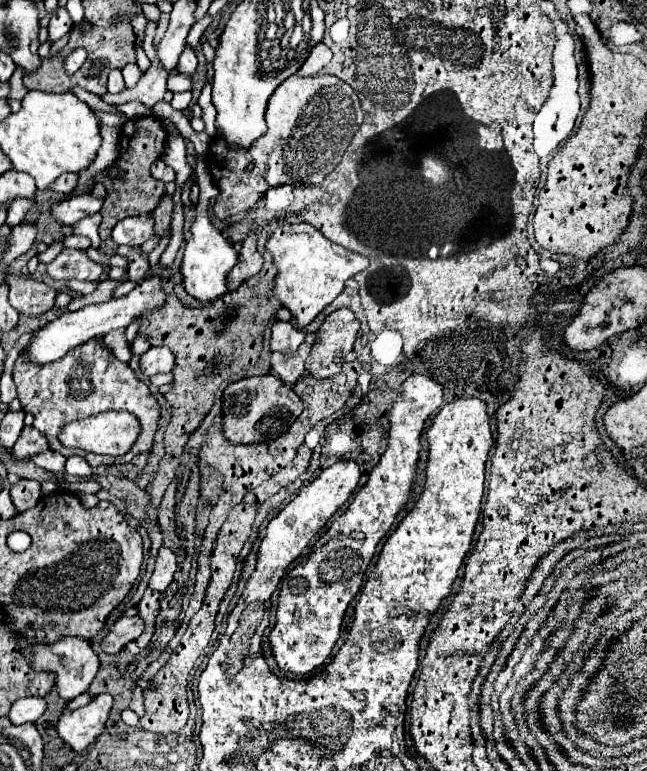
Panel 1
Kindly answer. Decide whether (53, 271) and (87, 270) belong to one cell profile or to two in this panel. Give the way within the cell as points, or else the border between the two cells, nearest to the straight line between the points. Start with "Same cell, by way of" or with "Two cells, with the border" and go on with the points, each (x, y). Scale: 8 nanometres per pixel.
Same cell, by way of (70, 272)

